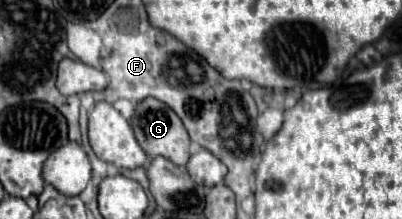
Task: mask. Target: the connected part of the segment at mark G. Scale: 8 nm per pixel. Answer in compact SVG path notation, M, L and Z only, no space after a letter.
M146 98L134 112L134 116L130 118L130 126L136 134L138 144L142 146L142 150L148 156L164 156L168 160L172 160L176 166L186 166L188 158L190 158L190 138L186 134L186 128L182 126L182 120L176 116L176 112L172 108L168 108L164 102L156 100L156 98Z

